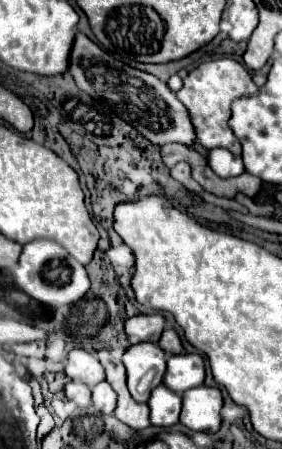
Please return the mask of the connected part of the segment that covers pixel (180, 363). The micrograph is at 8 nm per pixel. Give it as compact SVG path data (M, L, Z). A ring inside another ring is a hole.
M199 353L171 355L167 359L167 373L163 383L171 391L185 393L187 389L203 385L203 381L205 381L205 365Z

